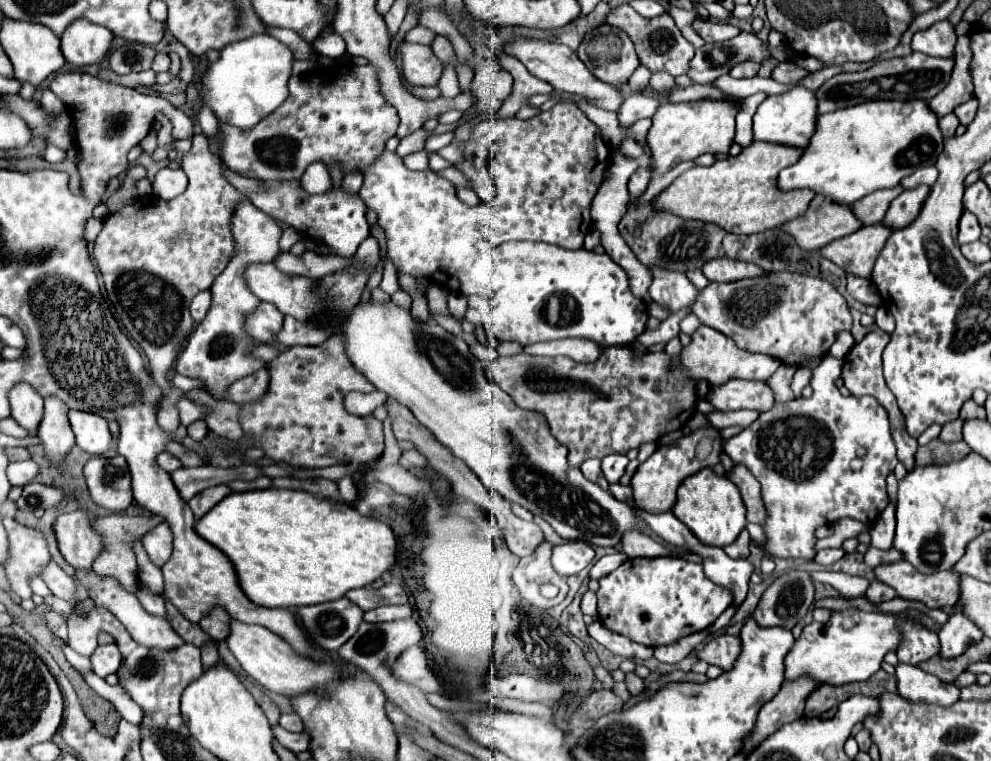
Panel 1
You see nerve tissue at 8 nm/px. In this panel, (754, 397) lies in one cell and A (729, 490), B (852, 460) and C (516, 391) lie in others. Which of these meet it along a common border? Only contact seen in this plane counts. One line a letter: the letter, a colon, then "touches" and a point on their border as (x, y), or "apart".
A: apart
B: touches (768, 409)
C: touches (739, 378)

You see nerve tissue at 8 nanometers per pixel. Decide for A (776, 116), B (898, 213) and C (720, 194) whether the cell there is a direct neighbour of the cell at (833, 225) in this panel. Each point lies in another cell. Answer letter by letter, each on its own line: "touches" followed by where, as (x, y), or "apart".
A: apart
B: apart
C: touches (799, 215)

